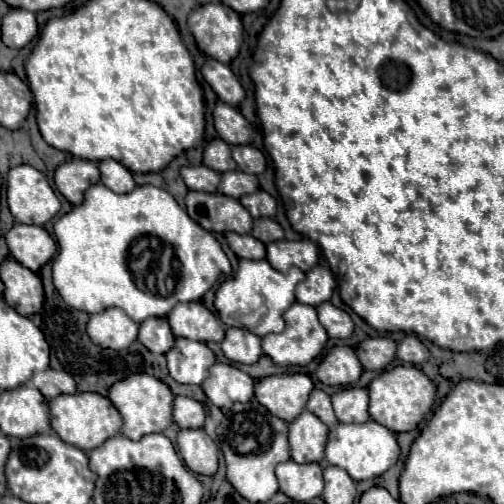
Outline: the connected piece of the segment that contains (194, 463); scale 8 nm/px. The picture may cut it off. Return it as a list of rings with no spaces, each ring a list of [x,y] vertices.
[[[181,429],[177,435],[177,447],[191,471],[201,475],[213,475],[217,471],[219,451],[203,429]]]

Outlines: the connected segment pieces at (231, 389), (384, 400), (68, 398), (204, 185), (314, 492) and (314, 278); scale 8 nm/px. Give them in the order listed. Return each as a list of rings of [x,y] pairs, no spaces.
[[[215,363],[209,369],[209,377],[201,383],[205,395],[219,409],[229,409],[235,401],[247,403],[253,397],[255,379],[229,363]]]
[[[397,365],[383,371],[369,383],[369,415],[373,421],[385,425],[387,429],[401,433],[415,429],[425,413],[433,407],[435,385],[433,381],[415,365]]]
[[[63,393],[49,401],[49,409],[51,409],[53,431],[63,441],[67,441],[69,445],[75,445],[83,451],[91,451],[91,449],[99,447],[103,441],[107,441],[109,437],[117,435],[121,429],[121,423],[123,423],[117,407],[99,393],[73,393],[73,395]]]
[[[195,165],[195,167],[183,167],[181,169],[181,177],[185,181],[185,185],[193,191],[207,191],[207,193],[215,193],[219,183],[221,183],[221,175],[205,165]]]
[[[293,459],[279,463],[279,489],[297,503],[307,503],[323,493],[323,467],[319,463],[295,463]]]
[[[315,265],[311,271],[307,271],[305,279],[297,285],[297,301],[305,305],[321,305],[323,301],[329,301],[333,295],[333,289],[337,287],[335,275],[327,265]]]

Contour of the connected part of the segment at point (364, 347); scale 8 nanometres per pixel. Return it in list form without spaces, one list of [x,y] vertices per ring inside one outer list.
[[[367,337],[357,345],[357,357],[363,369],[383,369],[395,357],[397,343],[389,337]]]

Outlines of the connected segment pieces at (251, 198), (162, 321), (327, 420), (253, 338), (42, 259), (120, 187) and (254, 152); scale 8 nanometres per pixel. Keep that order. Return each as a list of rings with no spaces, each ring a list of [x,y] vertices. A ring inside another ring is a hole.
[[[259,189],[259,191],[251,193],[251,195],[243,195],[239,201],[243,203],[243,207],[245,207],[253,217],[275,217],[275,207],[277,207],[277,203],[275,203],[273,195],[269,195],[269,193],[263,191],[263,189]]]
[[[149,317],[139,325],[139,341],[151,353],[167,353],[175,343],[175,335],[165,317]]]
[[[313,389],[313,393],[309,395],[309,401],[307,401],[307,409],[311,413],[315,413],[327,427],[337,425],[337,417],[333,413],[331,397],[323,389]]]
[[[241,327],[227,329],[225,339],[221,341],[221,349],[227,359],[237,361],[237,363],[247,363],[247,365],[257,363],[259,357],[263,355],[261,337],[249,329],[241,329]]]
[[[17,223],[7,233],[7,245],[11,255],[31,271],[39,271],[57,251],[51,235],[39,225]]]
[[[105,159],[99,161],[99,171],[101,171],[101,183],[107,185],[113,193],[129,193],[135,189],[133,175],[127,167],[123,167],[115,159]]]
[[[235,145],[233,147],[233,159],[235,159],[237,167],[243,169],[245,173],[259,175],[267,167],[265,155],[257,147],[253,147],[253,145]]]

